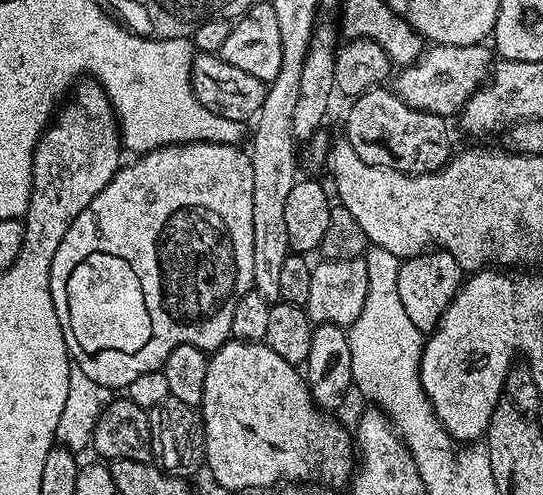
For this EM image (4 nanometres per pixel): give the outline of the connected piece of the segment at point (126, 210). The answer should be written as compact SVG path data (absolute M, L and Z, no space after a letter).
M182 142L179 146L160 146L150 154L142 154L133 163L122 165L111 181L75 216L63 244L55 251L55 260L51 260L51 300L55 300L55 312L63 328L65 343L73 366L83 370L84 375L105 385L112 392L124 391L143 372L160 370L167 356L179 348L179 344L191 344L195 348L212 352L230 341L231 315L235 313L235 304L244 294L253 289L253 269L255 259L251 248L255 244L253 227L253 197L251 197L251 160L240 145L224 146L218 142Z

